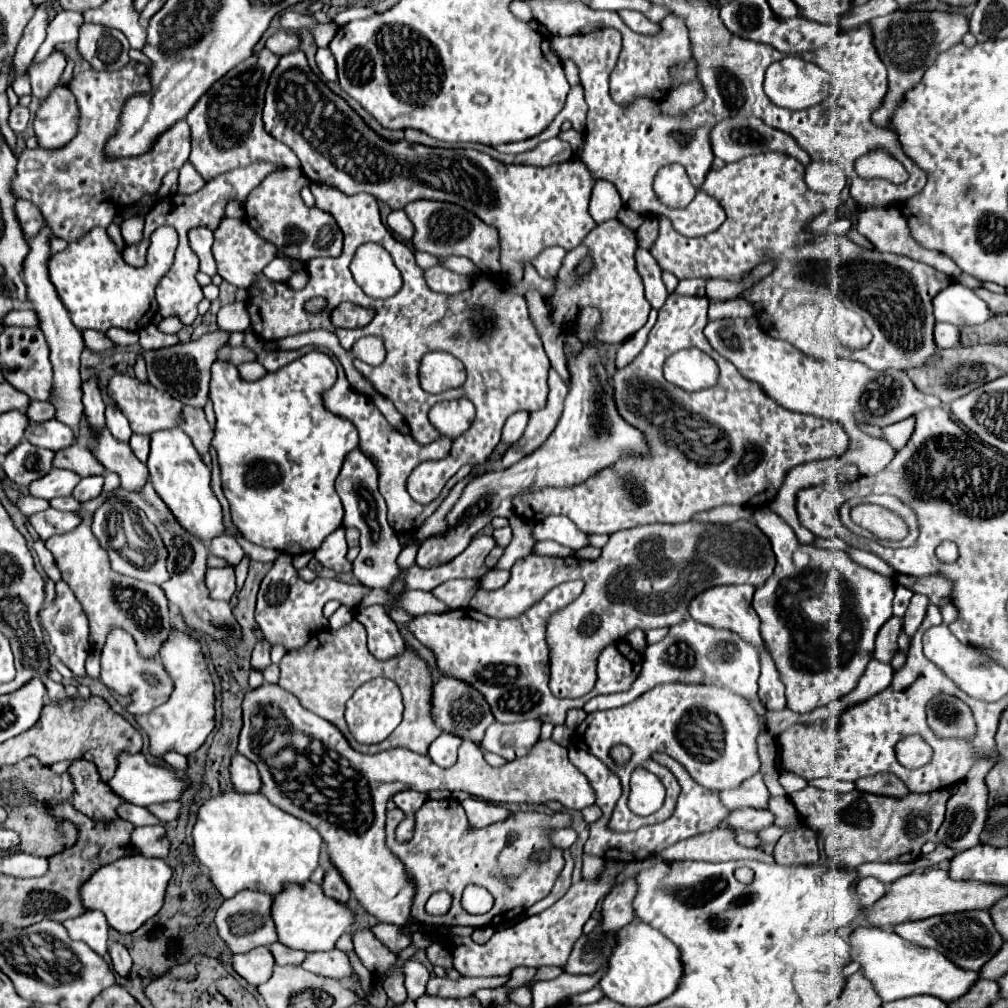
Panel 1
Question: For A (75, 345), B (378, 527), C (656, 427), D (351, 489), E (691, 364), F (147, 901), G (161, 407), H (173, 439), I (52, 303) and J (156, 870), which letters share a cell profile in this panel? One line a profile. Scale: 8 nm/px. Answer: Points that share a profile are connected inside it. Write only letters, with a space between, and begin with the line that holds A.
A I
B D
C
E
F J
G
H

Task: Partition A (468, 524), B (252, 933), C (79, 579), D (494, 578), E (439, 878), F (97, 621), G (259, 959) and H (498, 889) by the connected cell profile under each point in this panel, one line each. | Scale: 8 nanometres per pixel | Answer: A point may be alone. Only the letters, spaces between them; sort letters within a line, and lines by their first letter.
A
B
C F
D
E H
G

